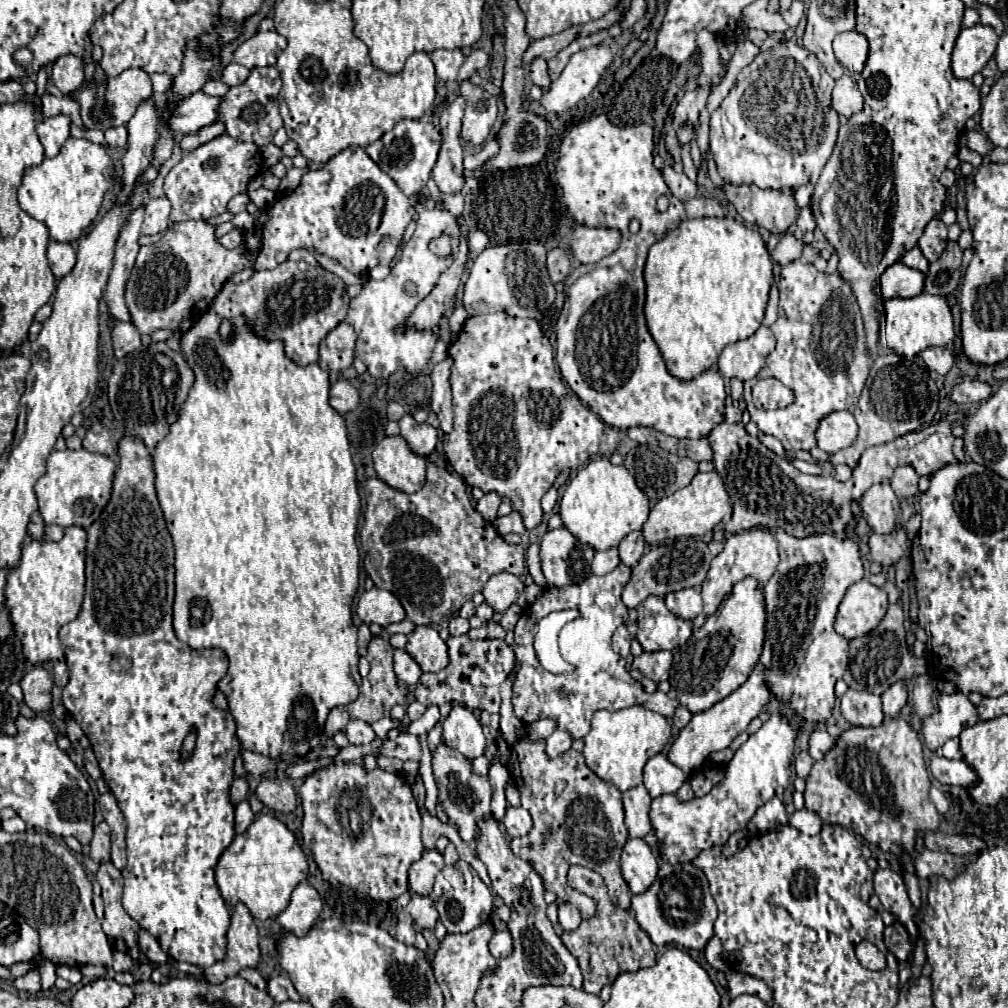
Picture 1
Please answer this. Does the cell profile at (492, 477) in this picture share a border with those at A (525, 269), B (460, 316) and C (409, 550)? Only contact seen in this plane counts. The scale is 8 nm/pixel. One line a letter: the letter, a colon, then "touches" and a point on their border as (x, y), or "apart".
A: touches (505, 313)
B: touches (463, 324)
C: touches (461, 477)

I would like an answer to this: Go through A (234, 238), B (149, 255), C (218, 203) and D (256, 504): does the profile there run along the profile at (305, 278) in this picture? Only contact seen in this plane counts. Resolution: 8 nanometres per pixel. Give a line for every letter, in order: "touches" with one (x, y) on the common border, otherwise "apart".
A: apart
B: touches (217, 294)
C: apart
D: touches (258, 334)

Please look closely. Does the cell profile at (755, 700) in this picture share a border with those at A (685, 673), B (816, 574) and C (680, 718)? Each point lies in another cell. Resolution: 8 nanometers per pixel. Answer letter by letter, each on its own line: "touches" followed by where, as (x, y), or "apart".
A: touches (730, 693)
B: touches (765, 678)
C: touches (687, 722)

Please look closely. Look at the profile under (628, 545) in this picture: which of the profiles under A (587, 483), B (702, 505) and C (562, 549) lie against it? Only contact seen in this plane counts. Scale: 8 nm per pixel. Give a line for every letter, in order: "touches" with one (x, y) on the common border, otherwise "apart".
A: touches (627, 534)
B: touches (644, 537)
C: apart

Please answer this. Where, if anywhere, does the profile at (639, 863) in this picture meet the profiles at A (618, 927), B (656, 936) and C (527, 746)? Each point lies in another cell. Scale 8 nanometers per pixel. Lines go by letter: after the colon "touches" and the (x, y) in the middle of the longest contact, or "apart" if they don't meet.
A: apart
B: touches (653, 880)
C: touches (621, 870)

